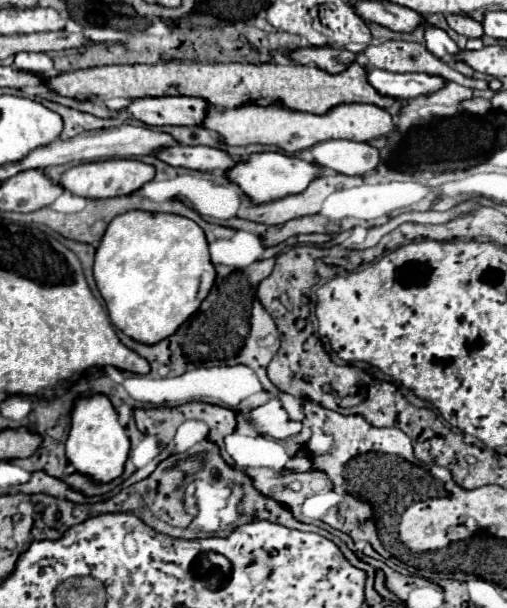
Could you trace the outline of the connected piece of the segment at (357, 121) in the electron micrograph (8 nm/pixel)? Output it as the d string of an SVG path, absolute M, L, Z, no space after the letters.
M245 104L239 108L225 110L225 112L211 108L207 112L207 120L203 122L203 126L209 130L217 130L229 146L273 144L273 146L283 148L289 154L309 150L327 140L343 138L343 140L367 142L367 140L389 136L393 130L397 130L397 124L387 110L379 106L371 106L371 104L341 104L339 108L333 108L325 116L315 116L307 112L291 112L291 110L283 110L277 104L267 106L267 108Z

